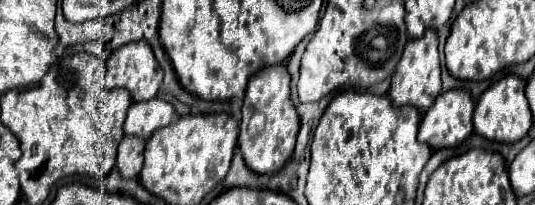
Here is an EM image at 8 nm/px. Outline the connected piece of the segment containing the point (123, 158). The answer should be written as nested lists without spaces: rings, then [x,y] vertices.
[[[124,137],[118,147],[118,169],[122,177],[138,177],[138,171],[144,163],[144,145],[146,141],[140,137]]]

